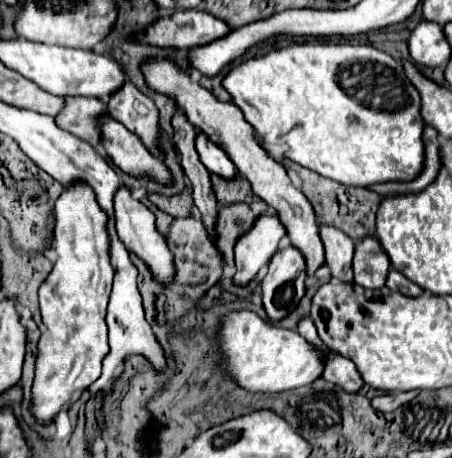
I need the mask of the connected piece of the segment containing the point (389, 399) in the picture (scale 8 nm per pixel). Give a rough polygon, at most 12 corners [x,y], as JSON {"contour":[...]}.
{"contour":[[417,392],[381,394],[371,400],[379,412],[395,412]]}

